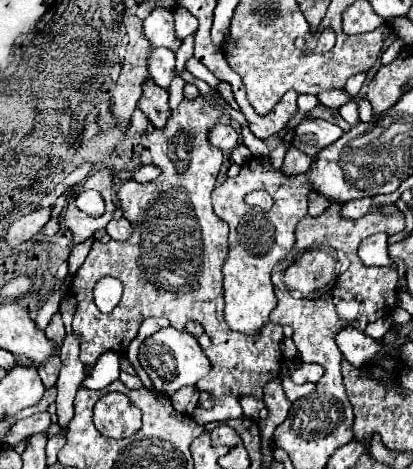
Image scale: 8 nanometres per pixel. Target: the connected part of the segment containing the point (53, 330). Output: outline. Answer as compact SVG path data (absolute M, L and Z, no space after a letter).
M60 311L54 314L54 318L52 318L52 322L48 324L48 328L46 328L44 334L48 334L48 340L52 340L52 342L56 342L58 346L62 346L66 332L64 332L64 324Z

